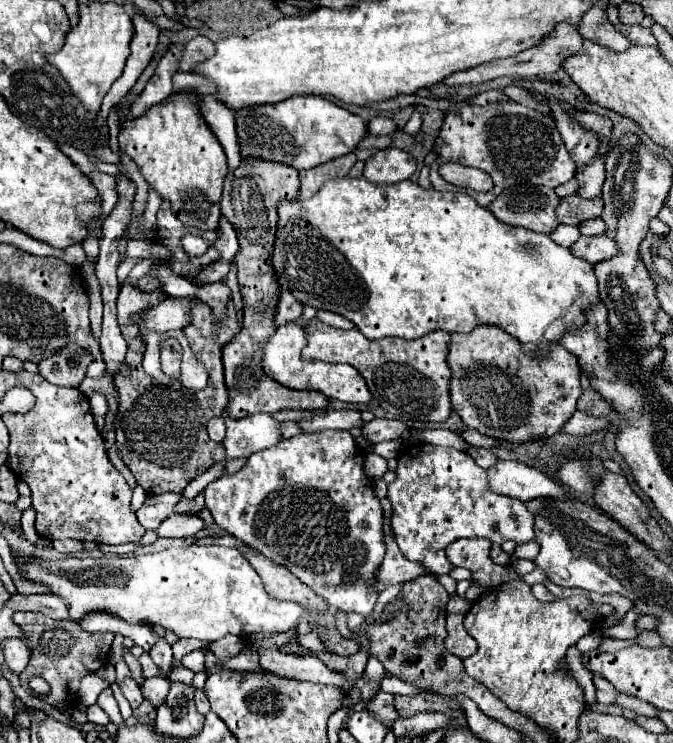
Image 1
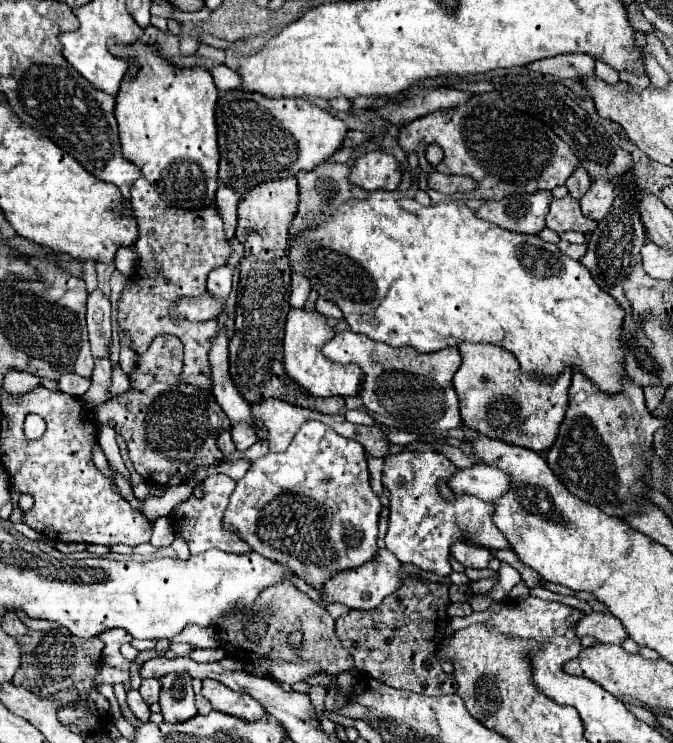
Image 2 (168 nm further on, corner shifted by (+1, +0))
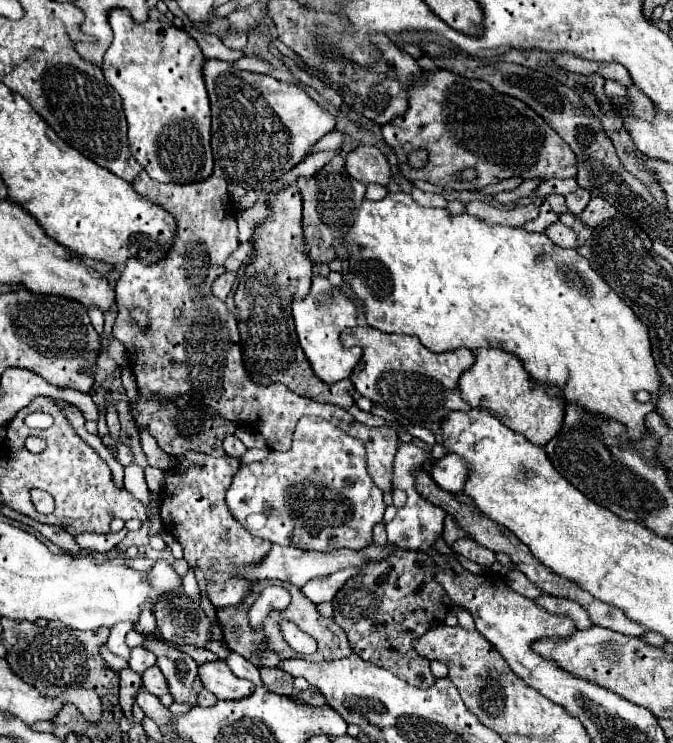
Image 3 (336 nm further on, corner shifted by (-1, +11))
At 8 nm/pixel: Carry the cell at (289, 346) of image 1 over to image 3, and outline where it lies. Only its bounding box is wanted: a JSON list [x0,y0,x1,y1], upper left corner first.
[291,277,361,383]

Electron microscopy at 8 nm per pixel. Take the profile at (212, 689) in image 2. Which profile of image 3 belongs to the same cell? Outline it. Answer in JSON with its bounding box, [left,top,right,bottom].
[199,661,255,699]

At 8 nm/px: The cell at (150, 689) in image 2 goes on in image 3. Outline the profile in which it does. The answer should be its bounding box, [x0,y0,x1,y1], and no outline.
[143,667,167,695]

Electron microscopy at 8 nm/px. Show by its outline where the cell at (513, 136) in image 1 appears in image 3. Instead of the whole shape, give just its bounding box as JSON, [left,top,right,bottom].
[381,71,577,191]

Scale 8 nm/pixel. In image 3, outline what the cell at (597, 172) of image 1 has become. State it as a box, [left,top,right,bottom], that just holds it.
[581,197,617,227]

